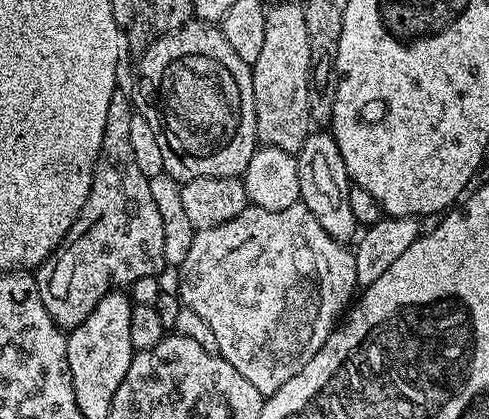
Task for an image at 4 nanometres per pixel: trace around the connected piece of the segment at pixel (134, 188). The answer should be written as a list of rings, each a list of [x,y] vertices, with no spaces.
[[[116,91],[113,99],[109,99],[109,115],[105,115],[105,135],[101,139],[101,151],[95,160],[95,170],[91,176],[91,190],[85,199],[85,207],[80,211],[73,227],[69,227],[69,231],[63,236],[63,242],[55,248],[55,252],[42,265],[38,266],[37,272],[34,274],[37,291],[41,295],[41,303],[45,303],[45,311],[49,311],[53,323],[57,323],[64,331],[76,329],[78,325],[85,323],[85,319],[89,319],[93,307],[97,307],[97,303],[101,303],[101,299],[105,299],[105,295],[116,287],[129,287],[134,281],[142,277],[159,277],[162,274],[162,269],[168,268],[165,259],[165,227],[162,226],[161,215],[157,212],[157,202],[153,200],[153,191],[149,191],[151,178],[141,175],[141,167],[137,167],[137,158],[133,156],[133,143],[129,143],[129,130],[135,116],[132,98],[128,94],[126,97],[123,91]]]

